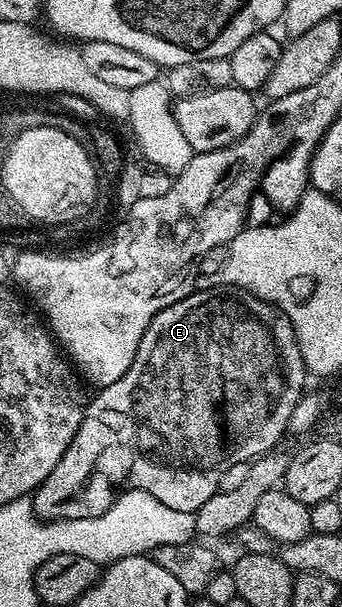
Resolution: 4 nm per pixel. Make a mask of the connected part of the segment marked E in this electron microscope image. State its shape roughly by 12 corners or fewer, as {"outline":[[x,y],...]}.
{"outline":[[238,286],[147,324],[31,495],[196,514],[286,437],[291,320]]}

